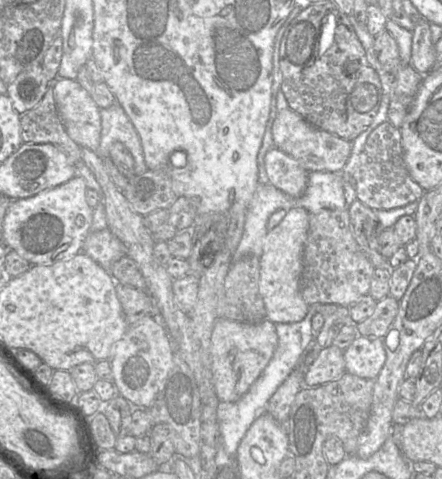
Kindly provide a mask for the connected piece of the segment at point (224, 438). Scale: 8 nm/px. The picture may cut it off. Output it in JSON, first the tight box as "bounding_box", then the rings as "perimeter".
{"bounding_box":[217,304,349,457],"perimeter":[[[335,304],[309,305],[305,318],[296,323],[277,323],[276,332],[278,344],[272,358],[261,375],[250,386],[248,391],[235,402],[219,402],[217,407],[217,419],[219,427],[220,443],[226,453],[236,457],[238,445],[251,424],[267,411],[267,404],[279,386],[286,380],[290,373],[301,364],[301,360],[310,346],[315,341],[315,332],[312,329],[312,318],[316,313],[323,316],[344,315],[348,316],[349,307]]]}

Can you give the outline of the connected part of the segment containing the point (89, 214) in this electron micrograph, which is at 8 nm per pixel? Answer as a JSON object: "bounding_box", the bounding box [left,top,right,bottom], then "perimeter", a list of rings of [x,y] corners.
{"bounding_box":[3,175,93,265],"perimeter":[[[75,175],[66,183],[34,196],[12,200],[3,220],[3,243],[31,265],[51,265],[82,252],[83,242],[91,230],[93,220],[93,209],[86,201],[86,189],[84,178]]]}

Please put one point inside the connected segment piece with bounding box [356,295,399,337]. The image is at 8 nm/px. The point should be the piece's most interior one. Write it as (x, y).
(376, 325)

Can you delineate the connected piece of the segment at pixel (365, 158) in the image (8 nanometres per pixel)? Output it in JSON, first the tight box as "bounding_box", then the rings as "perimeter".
{"bounding_box":[354,121,424,210],"perimeter":[[[389,121],[381,123],[368,136],[354,174],[354,187],[357,199],[371,209],[391,210],[400,208],[414,201],[419,201],[423,196],[424,190],[412,179],[404,162],[400,129],[394,127]]]}

